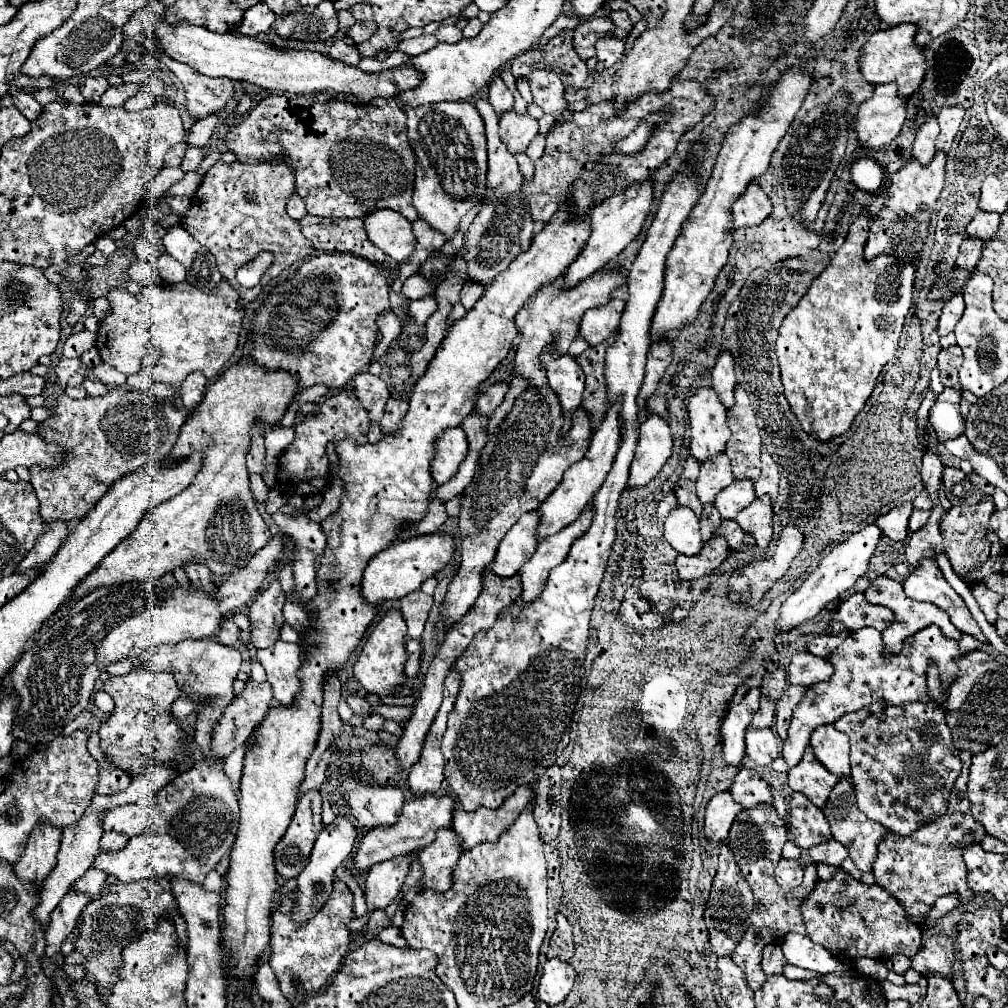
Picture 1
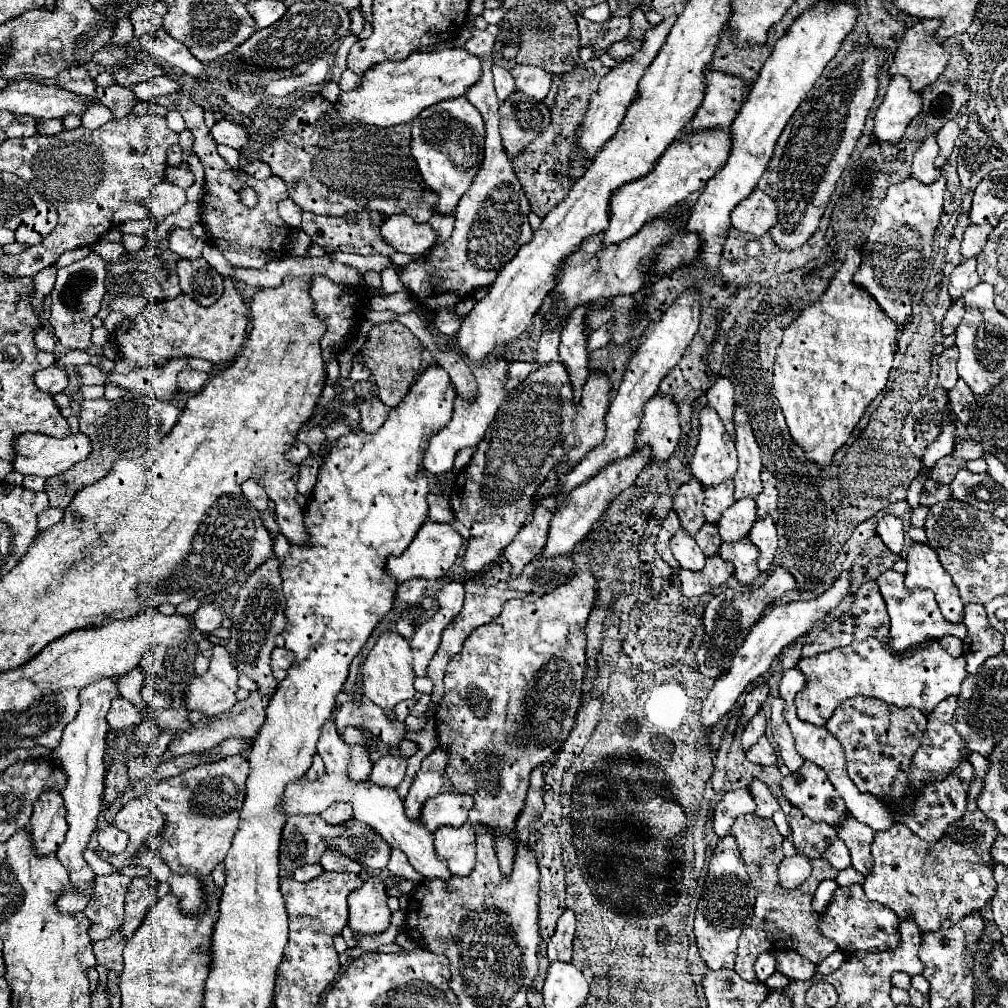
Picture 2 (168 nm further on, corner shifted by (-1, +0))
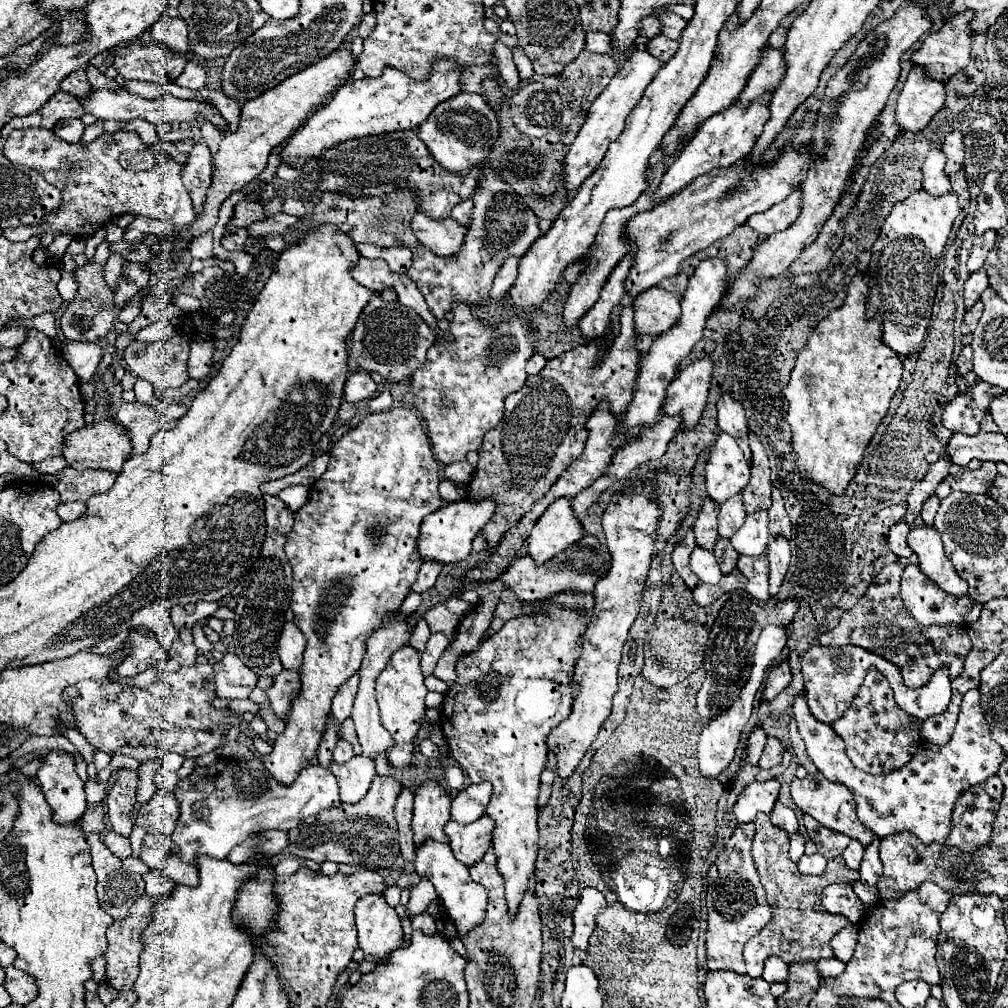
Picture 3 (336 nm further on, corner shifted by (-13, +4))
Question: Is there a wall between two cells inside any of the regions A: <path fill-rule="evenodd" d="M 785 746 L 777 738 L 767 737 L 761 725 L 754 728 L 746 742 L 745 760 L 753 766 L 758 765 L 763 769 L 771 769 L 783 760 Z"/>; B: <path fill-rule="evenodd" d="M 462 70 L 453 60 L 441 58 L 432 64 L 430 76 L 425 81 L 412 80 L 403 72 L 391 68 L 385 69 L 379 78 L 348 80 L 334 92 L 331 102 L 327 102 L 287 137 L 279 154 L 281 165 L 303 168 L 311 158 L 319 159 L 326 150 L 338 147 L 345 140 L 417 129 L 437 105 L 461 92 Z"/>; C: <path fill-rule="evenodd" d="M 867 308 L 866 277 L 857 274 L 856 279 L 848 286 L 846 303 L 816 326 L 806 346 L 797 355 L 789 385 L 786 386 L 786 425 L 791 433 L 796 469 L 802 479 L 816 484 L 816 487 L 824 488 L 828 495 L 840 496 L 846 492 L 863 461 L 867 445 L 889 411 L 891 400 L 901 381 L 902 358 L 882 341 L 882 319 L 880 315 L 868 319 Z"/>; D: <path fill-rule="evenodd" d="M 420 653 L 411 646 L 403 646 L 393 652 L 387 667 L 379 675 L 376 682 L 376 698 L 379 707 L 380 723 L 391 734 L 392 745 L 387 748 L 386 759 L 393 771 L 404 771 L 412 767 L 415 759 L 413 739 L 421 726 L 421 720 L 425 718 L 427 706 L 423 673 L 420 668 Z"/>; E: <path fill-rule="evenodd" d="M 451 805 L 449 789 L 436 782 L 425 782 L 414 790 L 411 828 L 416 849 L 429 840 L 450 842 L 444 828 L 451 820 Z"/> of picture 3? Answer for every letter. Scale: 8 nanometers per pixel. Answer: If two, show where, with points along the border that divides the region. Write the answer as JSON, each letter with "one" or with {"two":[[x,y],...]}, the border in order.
{"A":{"two":[[767,737],[764,741],[758,764]]},"B":"one","C":"one","D":"one","E":"one"}

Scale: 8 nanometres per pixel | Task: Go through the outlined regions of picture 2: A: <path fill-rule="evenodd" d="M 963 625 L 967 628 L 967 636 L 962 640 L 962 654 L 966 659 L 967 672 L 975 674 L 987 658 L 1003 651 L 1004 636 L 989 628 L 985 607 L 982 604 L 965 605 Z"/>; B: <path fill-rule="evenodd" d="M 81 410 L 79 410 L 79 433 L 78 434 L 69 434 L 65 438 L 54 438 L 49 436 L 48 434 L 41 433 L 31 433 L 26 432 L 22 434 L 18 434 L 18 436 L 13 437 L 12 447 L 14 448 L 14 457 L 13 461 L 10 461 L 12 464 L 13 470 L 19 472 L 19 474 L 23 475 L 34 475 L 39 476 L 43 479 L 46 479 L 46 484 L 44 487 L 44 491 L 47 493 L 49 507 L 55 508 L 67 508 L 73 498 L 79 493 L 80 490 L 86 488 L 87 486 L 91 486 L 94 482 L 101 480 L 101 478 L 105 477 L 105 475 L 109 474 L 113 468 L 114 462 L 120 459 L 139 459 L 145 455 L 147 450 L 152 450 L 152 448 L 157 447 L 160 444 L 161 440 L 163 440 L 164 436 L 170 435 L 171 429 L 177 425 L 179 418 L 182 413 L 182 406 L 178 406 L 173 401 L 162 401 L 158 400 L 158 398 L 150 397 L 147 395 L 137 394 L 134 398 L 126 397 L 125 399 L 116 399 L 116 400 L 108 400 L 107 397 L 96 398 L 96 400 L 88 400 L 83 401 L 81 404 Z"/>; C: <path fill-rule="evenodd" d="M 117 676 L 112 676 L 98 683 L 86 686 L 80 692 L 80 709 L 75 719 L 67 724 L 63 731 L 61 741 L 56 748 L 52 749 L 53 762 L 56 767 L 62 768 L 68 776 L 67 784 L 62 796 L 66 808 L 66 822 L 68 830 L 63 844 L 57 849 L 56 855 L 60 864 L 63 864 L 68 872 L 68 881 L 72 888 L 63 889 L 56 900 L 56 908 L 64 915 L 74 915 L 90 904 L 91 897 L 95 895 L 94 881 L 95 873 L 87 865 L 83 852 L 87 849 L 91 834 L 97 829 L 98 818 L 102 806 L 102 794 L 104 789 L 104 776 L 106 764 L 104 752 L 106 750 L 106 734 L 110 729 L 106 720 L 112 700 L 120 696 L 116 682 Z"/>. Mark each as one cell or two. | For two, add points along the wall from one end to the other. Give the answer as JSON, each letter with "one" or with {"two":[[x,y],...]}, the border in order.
{"A":"one","B":{"two":[[79,433],[83,433],[90,442],[91,448],[88,455],[65,472],[46,479]]},"C":"one"}

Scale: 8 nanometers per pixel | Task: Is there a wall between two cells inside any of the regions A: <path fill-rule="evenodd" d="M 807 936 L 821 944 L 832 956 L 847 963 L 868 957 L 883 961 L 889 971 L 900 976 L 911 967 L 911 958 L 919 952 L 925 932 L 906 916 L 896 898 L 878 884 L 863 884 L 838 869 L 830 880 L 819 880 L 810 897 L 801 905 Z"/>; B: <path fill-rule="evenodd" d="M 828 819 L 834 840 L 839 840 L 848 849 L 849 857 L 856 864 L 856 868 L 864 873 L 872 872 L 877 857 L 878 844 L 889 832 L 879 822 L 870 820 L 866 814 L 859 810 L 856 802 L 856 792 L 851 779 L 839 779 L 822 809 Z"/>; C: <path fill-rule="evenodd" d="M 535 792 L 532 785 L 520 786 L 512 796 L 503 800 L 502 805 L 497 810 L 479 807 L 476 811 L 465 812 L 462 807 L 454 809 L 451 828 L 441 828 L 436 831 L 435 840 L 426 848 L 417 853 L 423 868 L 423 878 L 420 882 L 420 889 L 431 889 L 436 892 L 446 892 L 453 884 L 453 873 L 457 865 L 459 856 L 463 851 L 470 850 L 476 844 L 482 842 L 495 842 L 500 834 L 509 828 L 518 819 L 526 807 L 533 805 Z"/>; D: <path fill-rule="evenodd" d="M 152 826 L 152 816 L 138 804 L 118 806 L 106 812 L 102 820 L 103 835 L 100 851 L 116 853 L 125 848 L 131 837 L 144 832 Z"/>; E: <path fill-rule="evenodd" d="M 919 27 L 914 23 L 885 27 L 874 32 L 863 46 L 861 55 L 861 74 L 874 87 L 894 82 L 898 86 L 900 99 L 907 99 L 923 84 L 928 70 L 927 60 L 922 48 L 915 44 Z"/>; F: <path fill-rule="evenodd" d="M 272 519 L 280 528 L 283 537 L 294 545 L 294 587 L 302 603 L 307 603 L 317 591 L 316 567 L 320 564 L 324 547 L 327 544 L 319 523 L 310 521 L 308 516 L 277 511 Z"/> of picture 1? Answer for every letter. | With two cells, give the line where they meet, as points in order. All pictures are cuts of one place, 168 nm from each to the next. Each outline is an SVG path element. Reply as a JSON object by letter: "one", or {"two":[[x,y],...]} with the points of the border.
{"A":{"two":[[910,959],[903,954],[893,954],[882,960]]},"B":"one","C":{"two":[[450,829],[459,838],[459,845],[463,850]]},"D":{"two":[[104,831],[122,831],[130,837]]},"E":"one","F":"one"}

